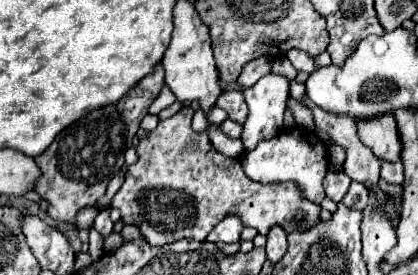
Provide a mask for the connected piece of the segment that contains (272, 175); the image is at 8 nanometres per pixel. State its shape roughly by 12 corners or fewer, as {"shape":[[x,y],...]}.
{"shape":[[287,129],[241,155],[259,183],[295,181],[325,197],[327,147],[309,129]]}

